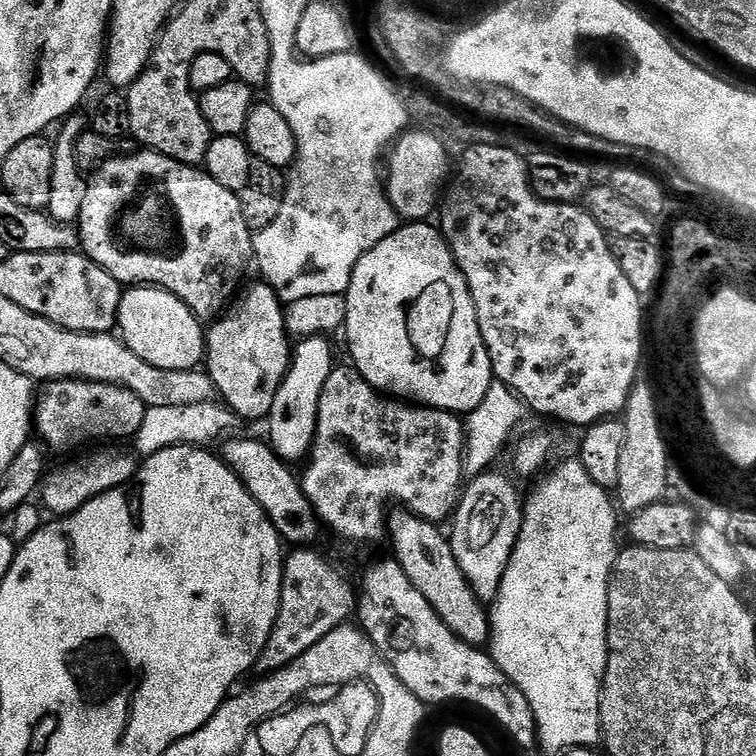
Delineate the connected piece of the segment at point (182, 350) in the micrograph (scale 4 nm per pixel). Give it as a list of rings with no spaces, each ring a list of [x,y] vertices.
[[[132,286],[121,295],[118,332],[125,344],[142,362],[158,366],[158,370],[190,370],[200,368],[206,360],[206,328],[173,292],[155,286]]]

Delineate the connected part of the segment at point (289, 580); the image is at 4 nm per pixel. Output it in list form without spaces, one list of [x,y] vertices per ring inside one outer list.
[[[300,546],[287,553],[284,561],[284,577],[282,578],[282,590],[280,591],[280,609],[278,618],[274,622],[274,630],[270,630],[270,638],[266,638],[266,646],[262,654],[258,654],[255,671],[261,677],[270,676],[274,672],[280,672],[288,664],[293,664],[310,646],[322,642],[330,630],[340,628],[353,619],[358,608],[358,592],[351,580],[338,565],[332,560],[327,560],[320,552],[315,552],[315,547]]]

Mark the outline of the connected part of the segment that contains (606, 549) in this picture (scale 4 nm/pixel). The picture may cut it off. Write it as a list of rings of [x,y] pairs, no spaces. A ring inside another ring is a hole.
[[[572,458],[565,464],[558,464],[551,470],[545,471],[533,483],[537,484],[533,486],[532,493],[527,493],[518,542],[514,546],[514,554],[506,566],[506,574],[502,578],[502,586],[498,590],[498,598],[490,608],[492,621],[490,655],[492,661],[504,671],[506,678],[510,678],[510,682],[514,682],[514,686],[518,686],[518,690],[522,690],[522,694],[526,694],[526,698],[530,702],[530,710],[534,710],[539,751],[564,754],[569,748],[596,748],[601,743],[600,691],[604,689],[604,675],[608,661],[608,583],[612,577],[618,555],[618,547],[616,548],[618,508],[609,489],[598,486],[598,482],[594,482],[594,478],[590,478],[590,474],[586,474],[579,459]]]

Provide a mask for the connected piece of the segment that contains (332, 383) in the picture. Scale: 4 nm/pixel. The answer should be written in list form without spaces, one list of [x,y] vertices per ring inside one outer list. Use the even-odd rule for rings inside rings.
[[[333,367],[330,378],[326,378],[326,386],[322,386],[312,450],[303,465],[304,476],[302,472],[299,477],[302,490],[311,502],[317,520],[327,527],[329,524],[342,539],[353,540],[356,544],[376,544],[380,539],[385,539],[390,511],[388,503],[391,500],[397,500],[397,505],[407,508],[424,520],[447,521],[460,503],[462,485],[466,480],[465,421],[454,412],[443,412],[440,408],[425,408],[389,398],[369,386],[355,367],[347,367]]]

